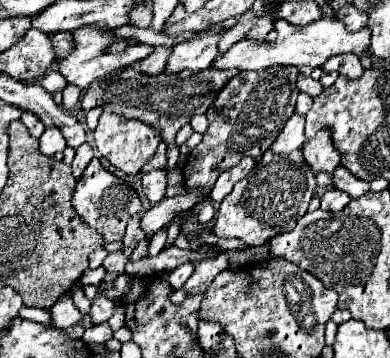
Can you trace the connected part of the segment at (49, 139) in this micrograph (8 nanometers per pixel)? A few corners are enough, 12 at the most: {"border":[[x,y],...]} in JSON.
{"border":[[48,127],[40,137],[40,153],[54,155],[66,147],[56,127]]}

